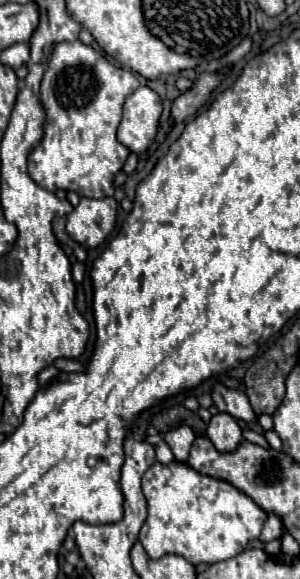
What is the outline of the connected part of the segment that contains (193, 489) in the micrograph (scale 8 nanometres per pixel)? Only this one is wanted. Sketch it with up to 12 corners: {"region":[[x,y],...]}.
{"region":[[186,463],[142,477],[140,543],[192,563],[226,561],[266,511]]}

